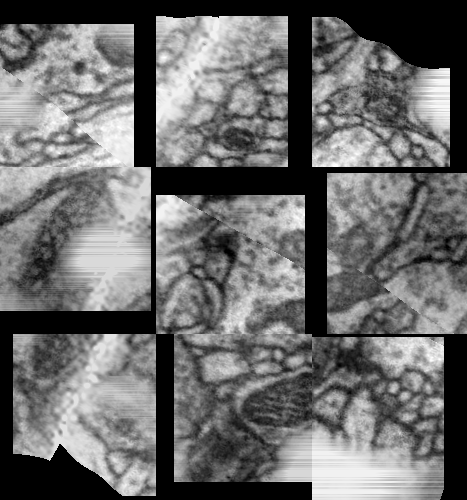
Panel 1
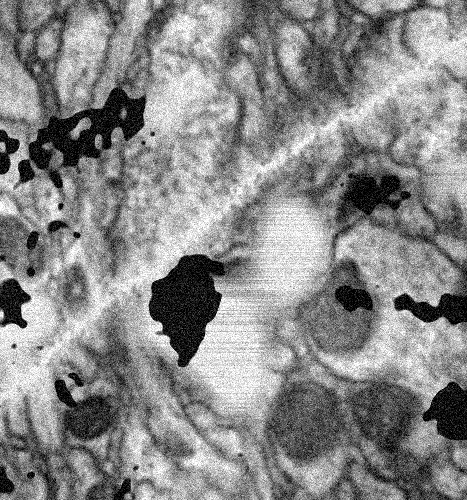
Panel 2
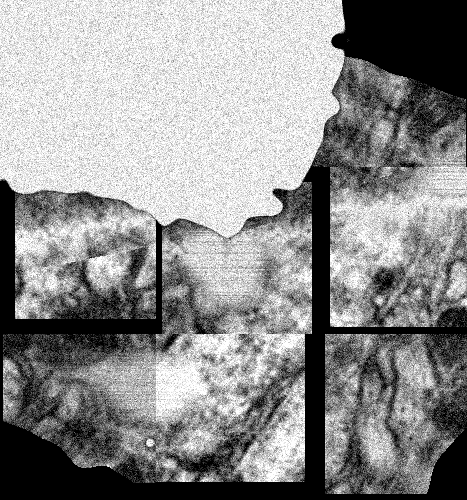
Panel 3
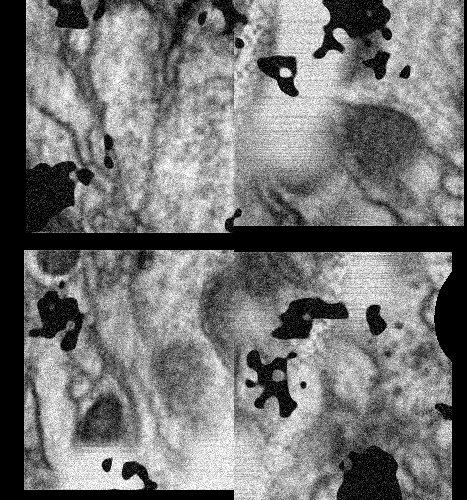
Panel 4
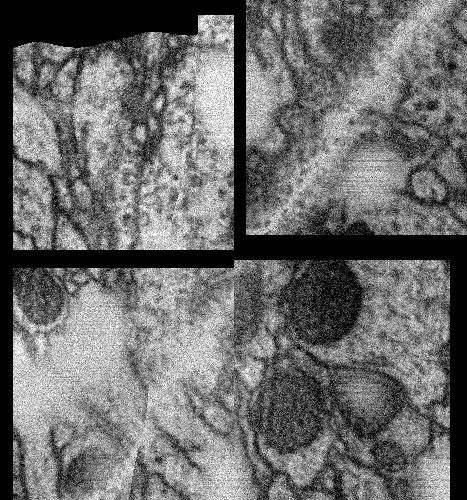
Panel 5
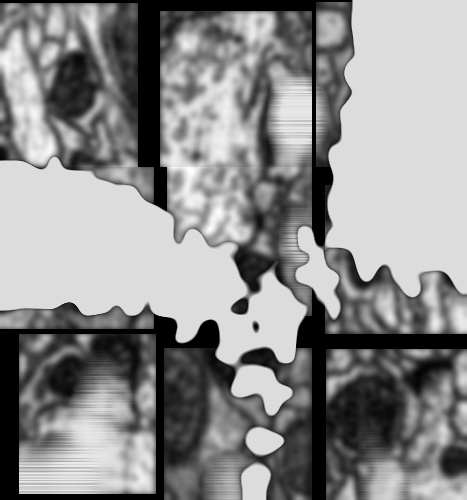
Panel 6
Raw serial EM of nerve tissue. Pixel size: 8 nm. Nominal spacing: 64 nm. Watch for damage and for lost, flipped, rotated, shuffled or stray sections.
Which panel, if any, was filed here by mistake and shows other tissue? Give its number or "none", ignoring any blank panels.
1

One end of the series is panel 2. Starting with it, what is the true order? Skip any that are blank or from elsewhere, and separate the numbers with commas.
2, 5, 4, 3, 6

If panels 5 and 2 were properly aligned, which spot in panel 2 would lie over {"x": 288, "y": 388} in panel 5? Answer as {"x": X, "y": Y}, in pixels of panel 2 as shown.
{"x": 309, "y": 402}

